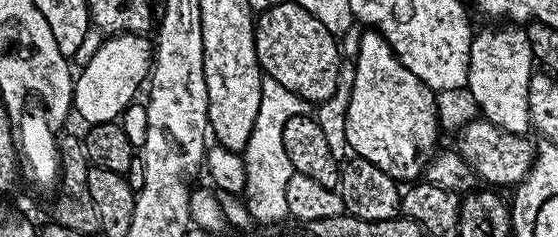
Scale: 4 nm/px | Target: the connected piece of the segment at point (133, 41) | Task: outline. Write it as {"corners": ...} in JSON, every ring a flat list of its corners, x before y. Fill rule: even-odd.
{"corners":[[119,33,101,42,91,61,76,74,73,109,86,126,117,121,137,97,137,88,146,84,154,62,154,46,144,34]]}

